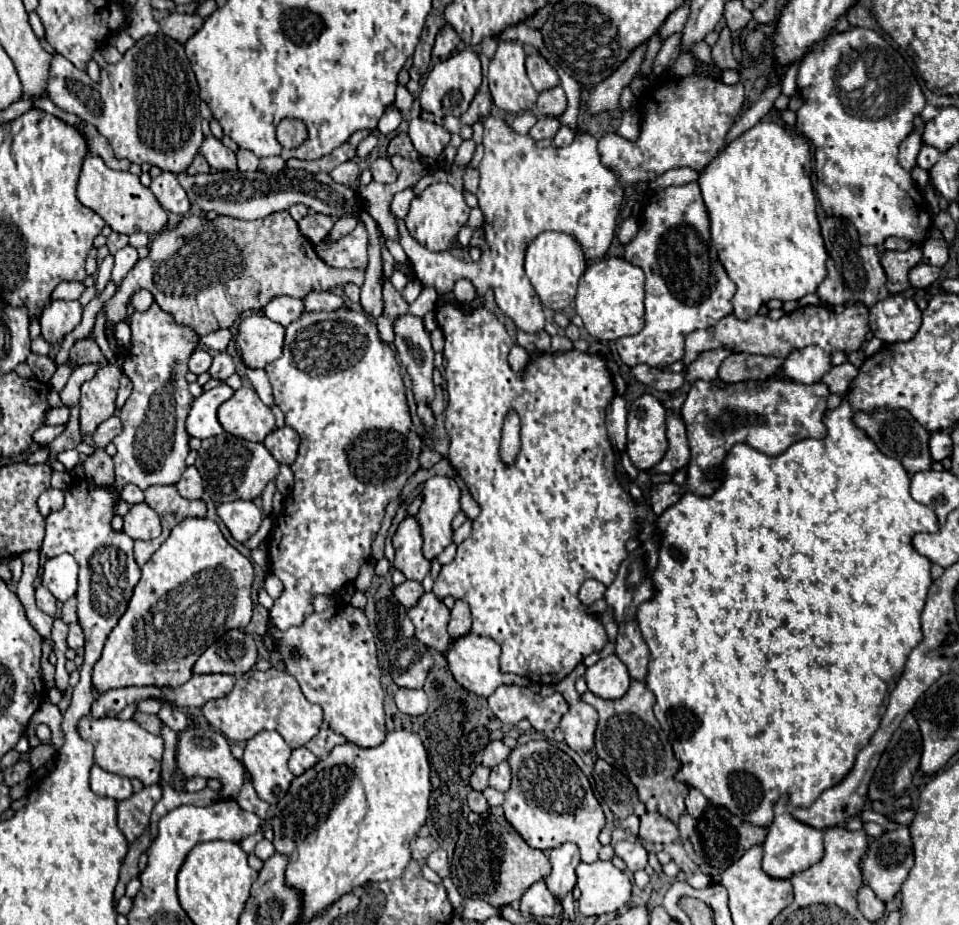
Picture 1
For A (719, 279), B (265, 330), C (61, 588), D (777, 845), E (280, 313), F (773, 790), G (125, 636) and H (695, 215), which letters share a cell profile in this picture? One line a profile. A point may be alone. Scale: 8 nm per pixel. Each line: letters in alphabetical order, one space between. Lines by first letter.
A H
B
C
D
E
F
G

